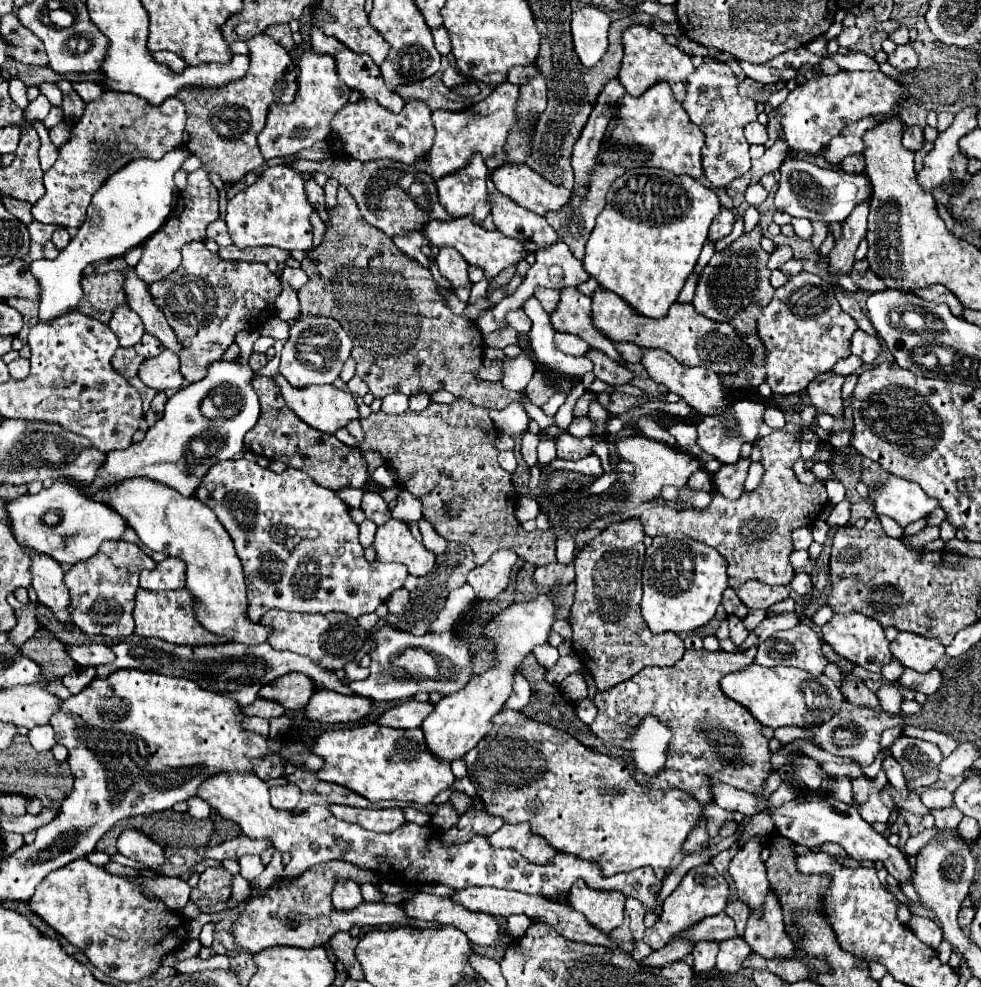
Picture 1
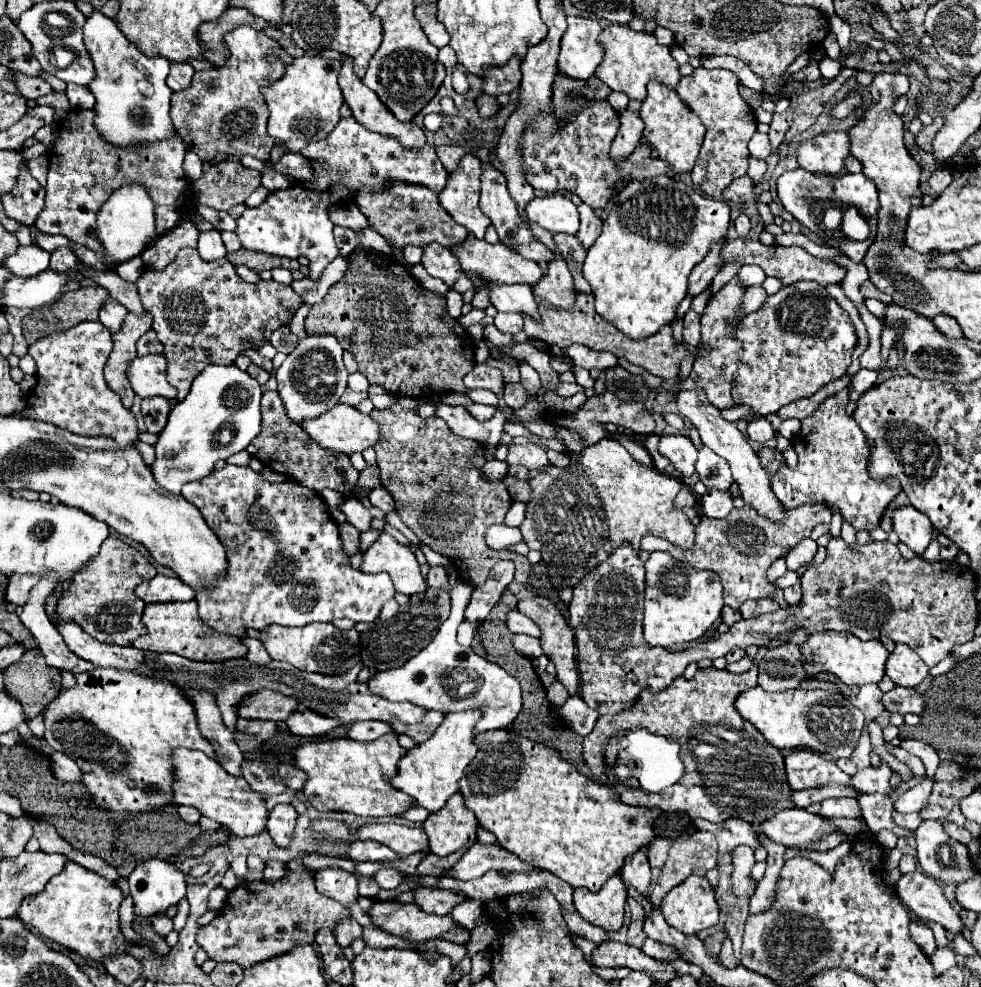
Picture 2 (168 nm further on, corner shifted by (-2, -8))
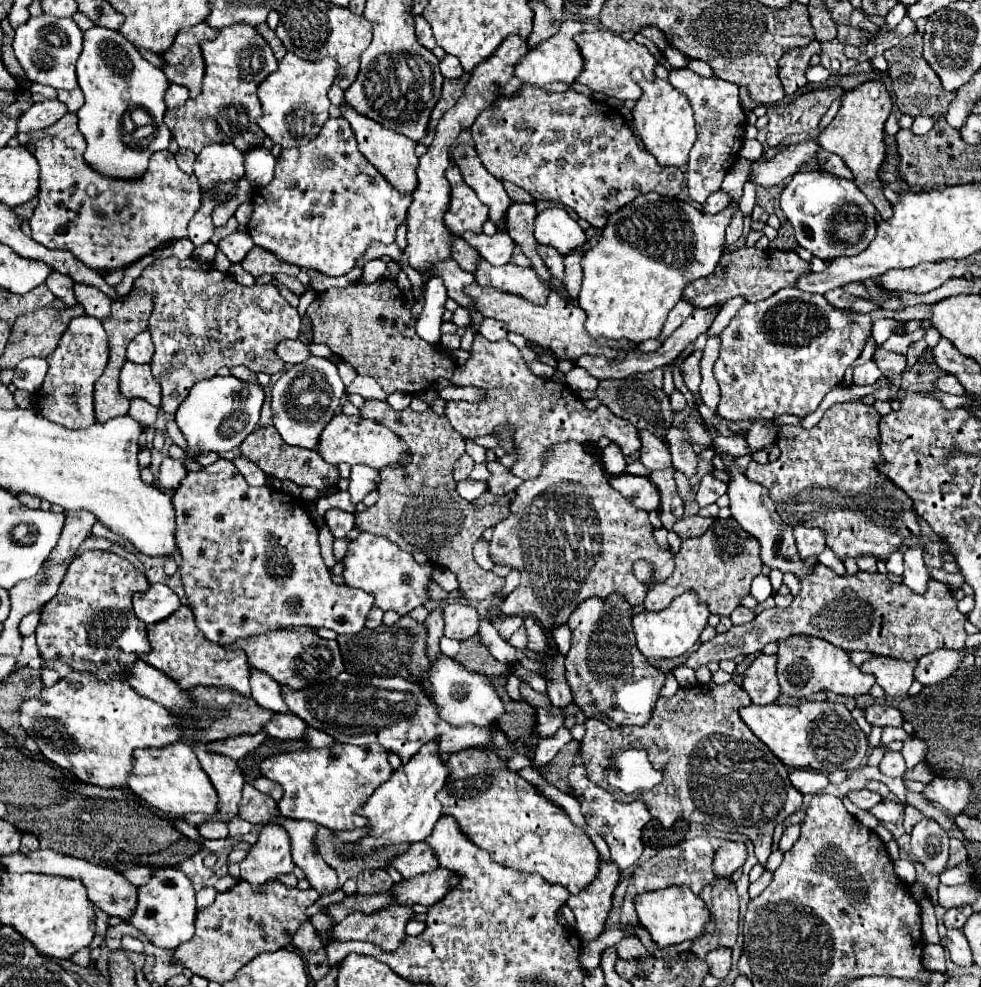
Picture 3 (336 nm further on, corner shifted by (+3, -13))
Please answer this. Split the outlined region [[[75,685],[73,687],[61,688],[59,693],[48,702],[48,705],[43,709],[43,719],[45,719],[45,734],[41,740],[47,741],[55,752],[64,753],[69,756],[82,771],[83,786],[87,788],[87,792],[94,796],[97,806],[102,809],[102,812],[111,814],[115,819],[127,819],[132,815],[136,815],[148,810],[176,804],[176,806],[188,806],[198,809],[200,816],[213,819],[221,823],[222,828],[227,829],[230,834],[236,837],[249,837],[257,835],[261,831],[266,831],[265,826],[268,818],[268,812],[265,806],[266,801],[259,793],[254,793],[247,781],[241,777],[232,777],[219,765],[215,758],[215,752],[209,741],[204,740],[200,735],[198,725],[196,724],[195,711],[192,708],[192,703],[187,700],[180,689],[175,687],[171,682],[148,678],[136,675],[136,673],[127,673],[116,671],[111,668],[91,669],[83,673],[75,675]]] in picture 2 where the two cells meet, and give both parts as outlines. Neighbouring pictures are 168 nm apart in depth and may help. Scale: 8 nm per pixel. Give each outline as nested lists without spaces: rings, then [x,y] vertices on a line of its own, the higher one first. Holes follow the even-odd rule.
[[[100,667],[78,673],[75,679],[73,687],[61,688],[43,709],[45,734],[41,740],[47,741],[55,752],[69,756],[79,766],[83,786],[94,796],[102,812],[115,819],[127,819],[174,804],[171,759],[174,749],[198,750],[215,758],[211,743],[200,735],[192,703],[171,682]]]
[[[187,748],[171,751],[172,759],[172,796],[176,806],[188,806],[198,809],[200,816],[221,823],[236,837],[249,837],[266,831],[268,812],[266,801],[259,793],[254,793],[247,781],[241,777],[232,777],[219,765],[218,761],[206,753]]]

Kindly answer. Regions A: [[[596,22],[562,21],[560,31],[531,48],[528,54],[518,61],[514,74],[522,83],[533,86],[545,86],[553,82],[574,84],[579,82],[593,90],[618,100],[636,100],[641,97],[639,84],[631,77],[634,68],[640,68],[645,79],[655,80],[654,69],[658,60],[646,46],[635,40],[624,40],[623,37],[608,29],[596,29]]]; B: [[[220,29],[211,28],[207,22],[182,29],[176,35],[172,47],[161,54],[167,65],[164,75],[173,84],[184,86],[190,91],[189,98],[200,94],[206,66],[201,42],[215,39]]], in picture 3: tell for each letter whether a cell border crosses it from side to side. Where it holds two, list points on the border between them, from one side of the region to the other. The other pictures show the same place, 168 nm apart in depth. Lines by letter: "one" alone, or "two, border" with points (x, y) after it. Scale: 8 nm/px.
A: two, border (597, 29), (583, 31), (573, 39), (583, 59), (581, 72), (575, 78), (576, 81)
B: one

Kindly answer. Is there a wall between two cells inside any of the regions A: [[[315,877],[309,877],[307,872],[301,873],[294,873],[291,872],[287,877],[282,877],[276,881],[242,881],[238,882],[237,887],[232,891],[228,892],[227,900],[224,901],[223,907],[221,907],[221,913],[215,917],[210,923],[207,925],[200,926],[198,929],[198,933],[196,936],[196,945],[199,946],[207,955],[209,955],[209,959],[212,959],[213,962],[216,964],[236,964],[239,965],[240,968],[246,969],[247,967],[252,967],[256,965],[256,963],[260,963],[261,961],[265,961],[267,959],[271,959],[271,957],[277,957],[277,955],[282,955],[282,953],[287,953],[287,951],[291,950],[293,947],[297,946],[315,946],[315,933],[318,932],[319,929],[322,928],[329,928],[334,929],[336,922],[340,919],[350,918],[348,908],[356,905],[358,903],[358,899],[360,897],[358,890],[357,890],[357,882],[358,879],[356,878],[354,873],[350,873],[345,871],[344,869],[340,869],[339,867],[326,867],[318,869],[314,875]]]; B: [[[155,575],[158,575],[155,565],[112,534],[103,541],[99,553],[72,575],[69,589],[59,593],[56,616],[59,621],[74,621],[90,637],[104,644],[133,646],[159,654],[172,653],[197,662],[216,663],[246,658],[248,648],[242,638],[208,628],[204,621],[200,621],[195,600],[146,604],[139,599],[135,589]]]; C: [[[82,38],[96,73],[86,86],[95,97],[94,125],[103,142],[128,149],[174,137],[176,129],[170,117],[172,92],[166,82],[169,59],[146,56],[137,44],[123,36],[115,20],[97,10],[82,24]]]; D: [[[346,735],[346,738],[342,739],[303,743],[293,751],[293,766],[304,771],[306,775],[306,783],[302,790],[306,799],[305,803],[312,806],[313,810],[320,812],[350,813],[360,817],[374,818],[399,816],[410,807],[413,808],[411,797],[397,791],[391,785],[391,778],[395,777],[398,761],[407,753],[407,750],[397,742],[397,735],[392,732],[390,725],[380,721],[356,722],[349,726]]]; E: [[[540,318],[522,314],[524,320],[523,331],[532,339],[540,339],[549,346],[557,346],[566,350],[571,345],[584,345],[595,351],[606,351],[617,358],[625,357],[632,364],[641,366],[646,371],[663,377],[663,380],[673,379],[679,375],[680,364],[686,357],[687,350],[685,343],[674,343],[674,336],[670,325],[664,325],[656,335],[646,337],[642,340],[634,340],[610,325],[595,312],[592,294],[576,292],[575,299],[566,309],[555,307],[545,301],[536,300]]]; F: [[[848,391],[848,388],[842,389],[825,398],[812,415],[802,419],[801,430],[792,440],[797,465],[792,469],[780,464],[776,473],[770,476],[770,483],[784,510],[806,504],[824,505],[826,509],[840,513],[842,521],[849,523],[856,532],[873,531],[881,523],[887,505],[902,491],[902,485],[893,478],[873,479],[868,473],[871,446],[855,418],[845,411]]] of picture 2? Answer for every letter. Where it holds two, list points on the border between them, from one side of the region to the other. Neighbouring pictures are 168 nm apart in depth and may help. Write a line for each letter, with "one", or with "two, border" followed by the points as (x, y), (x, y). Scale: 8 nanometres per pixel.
A: two, border (314, 878), (314, 885), (319, 892), (347, 908)
B: two, border (146, 604), (141, 618), (146, 632), (139, 636), (132, 645)
C: one
D: two, border (392, 732), (387, 732), (366, 741), (346, 738)
E: one
F: one

